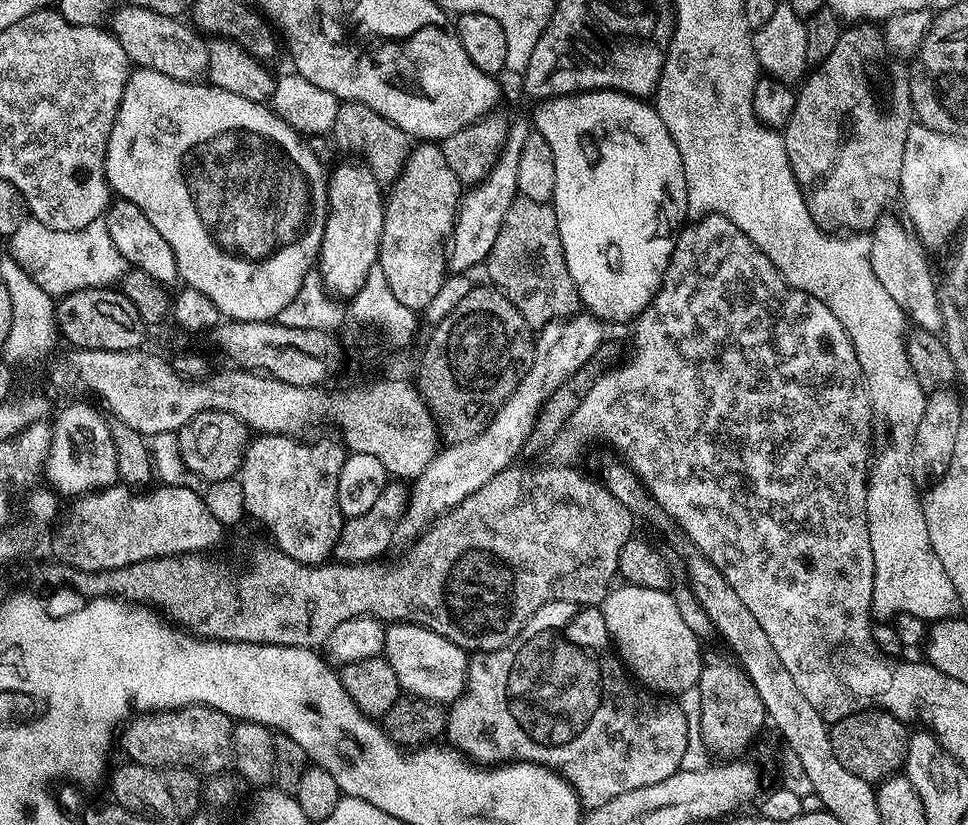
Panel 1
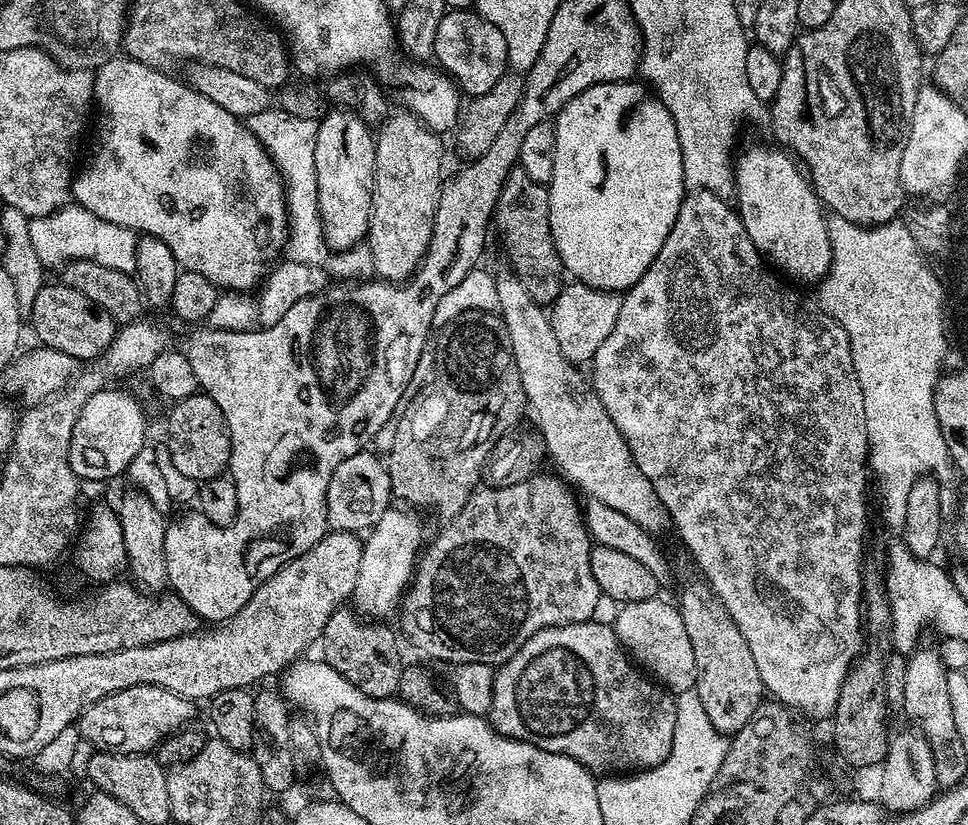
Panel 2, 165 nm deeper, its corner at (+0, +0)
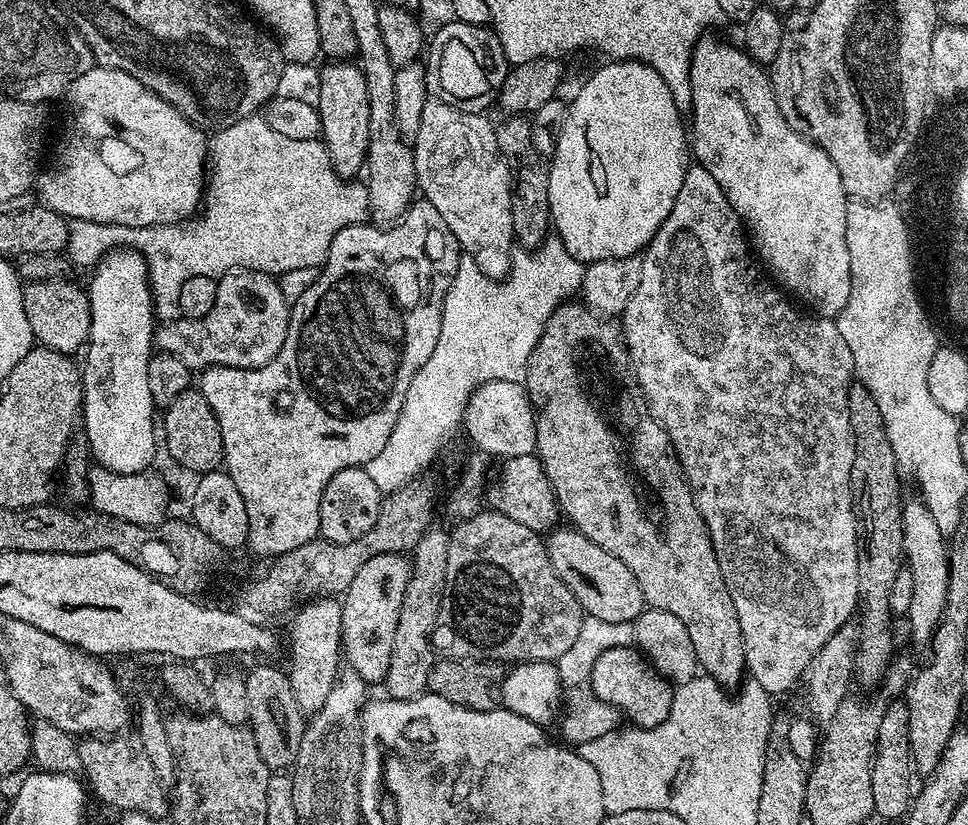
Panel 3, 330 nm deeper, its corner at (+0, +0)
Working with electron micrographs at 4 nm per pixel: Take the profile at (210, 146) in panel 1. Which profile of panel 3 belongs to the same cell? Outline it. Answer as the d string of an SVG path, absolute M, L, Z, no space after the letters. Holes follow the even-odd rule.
M93 66L88 69L69 86L66 100L72 103L72 112L76 115L72 120L72 133L68 136L68 145L61 150L60 157L57 158L53 168L45 167L37 175L34 185L35 191L40 191L39 203L43 207L53 208L55 212L69 221L89 220L99 224L117 224L131 228L155 228L158 224L178 224L197 215L206 191L206 136L192 121L187 120L170 102L166 102L158 94L142 86L138 78L113 68Z

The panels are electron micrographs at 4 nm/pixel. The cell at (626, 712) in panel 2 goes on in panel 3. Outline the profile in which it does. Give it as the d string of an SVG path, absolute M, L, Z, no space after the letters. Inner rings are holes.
M632 646L606 650L606 654L602 654L602 658L598 658L592 671L592 690L596 697L604 700L610 706L614 706L622 713L625 721L631 722L638 728L653 728L666 722L666 714L670 714L672 705L673 689L670 681L648 661L648 657Z

